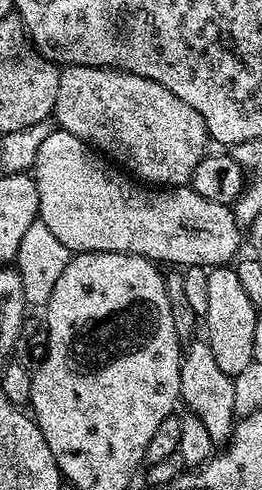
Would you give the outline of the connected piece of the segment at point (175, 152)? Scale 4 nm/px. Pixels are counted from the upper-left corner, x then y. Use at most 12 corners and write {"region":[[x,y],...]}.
{"region":[[61,67],[56,126],[142,184],[186,186],[211,140],[171,89]]}

